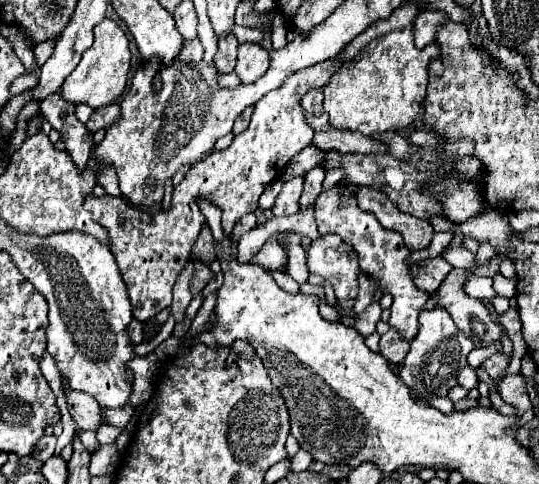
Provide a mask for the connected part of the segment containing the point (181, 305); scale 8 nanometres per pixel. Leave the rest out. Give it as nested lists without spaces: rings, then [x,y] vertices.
[[[189,256],[189,264],[181,270],[181,274],[177,276],[175,288],[173,288],[173,304],[169,306],[171,316],[175,316],[175,320],[183,320],[185,316],[185,308],[189,306],[193,294],[189,290],[189,282],[191,282],[191,272],[193,272],[193,262]]]

